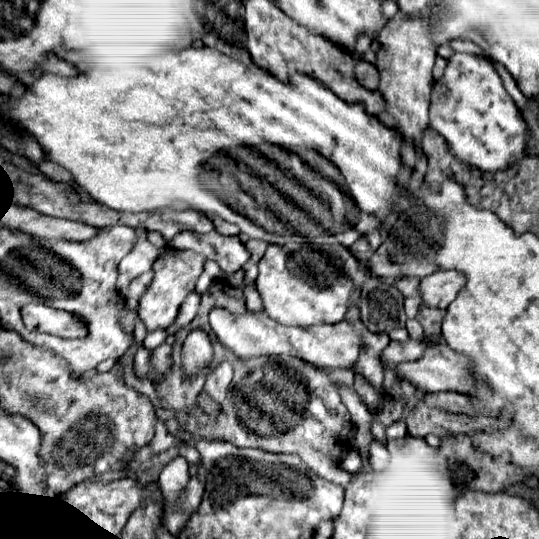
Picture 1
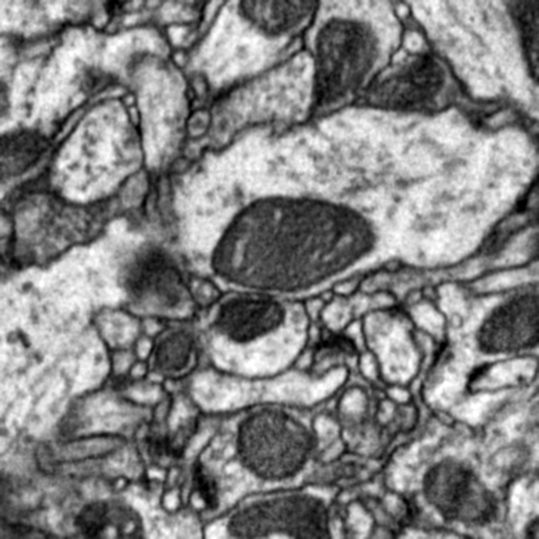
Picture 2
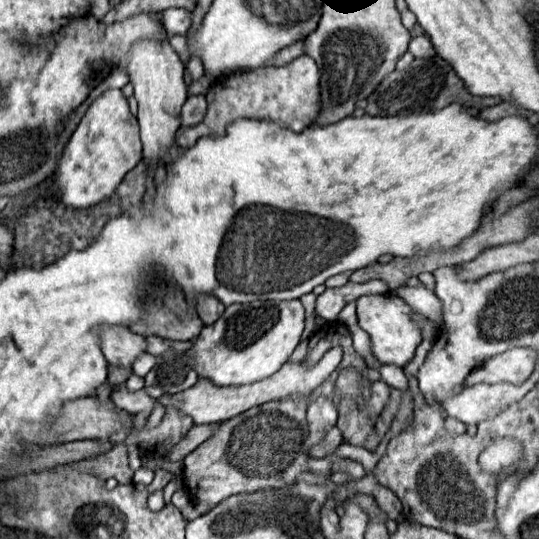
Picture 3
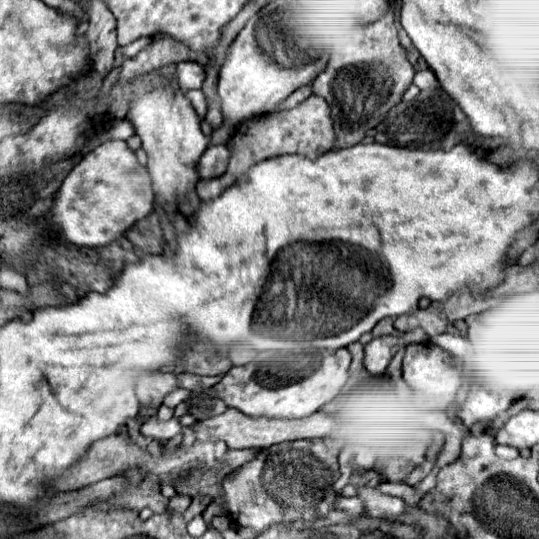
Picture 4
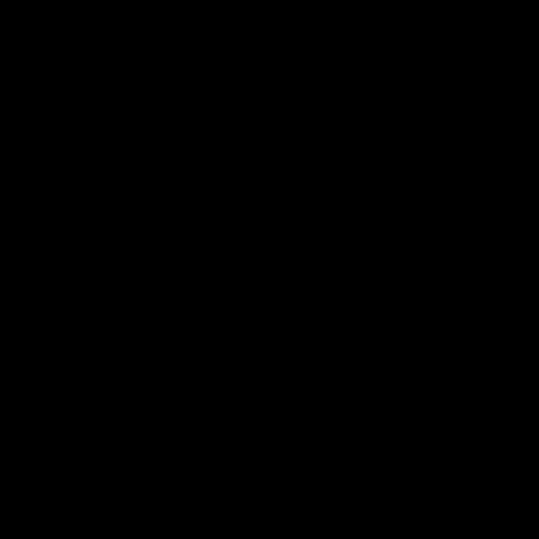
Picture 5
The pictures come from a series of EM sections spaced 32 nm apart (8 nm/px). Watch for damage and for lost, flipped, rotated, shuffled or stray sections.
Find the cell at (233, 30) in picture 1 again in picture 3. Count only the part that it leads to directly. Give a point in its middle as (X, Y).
(361, 42)

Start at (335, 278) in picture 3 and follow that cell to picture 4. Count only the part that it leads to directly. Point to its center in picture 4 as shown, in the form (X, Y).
(386, 327)

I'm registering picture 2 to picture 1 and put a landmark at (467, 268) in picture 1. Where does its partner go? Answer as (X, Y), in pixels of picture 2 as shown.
(91, 304)

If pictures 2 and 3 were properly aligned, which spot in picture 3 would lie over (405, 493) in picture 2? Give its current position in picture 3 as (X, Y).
(399, 490)

